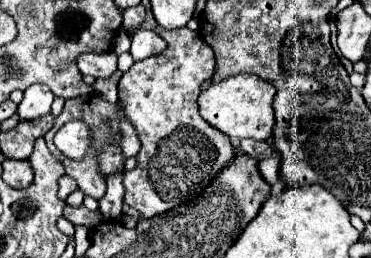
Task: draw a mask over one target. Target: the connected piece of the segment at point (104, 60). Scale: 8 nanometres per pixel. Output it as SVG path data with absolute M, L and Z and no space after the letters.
M108 51L108 53L102 53L102 55L84 53L78 59L78 67L80 67L82 75L92 75L96 79L100 79L100 77L112 77L116 73L116 69L118 69L116 59L118 57L116 57L114 51Z

